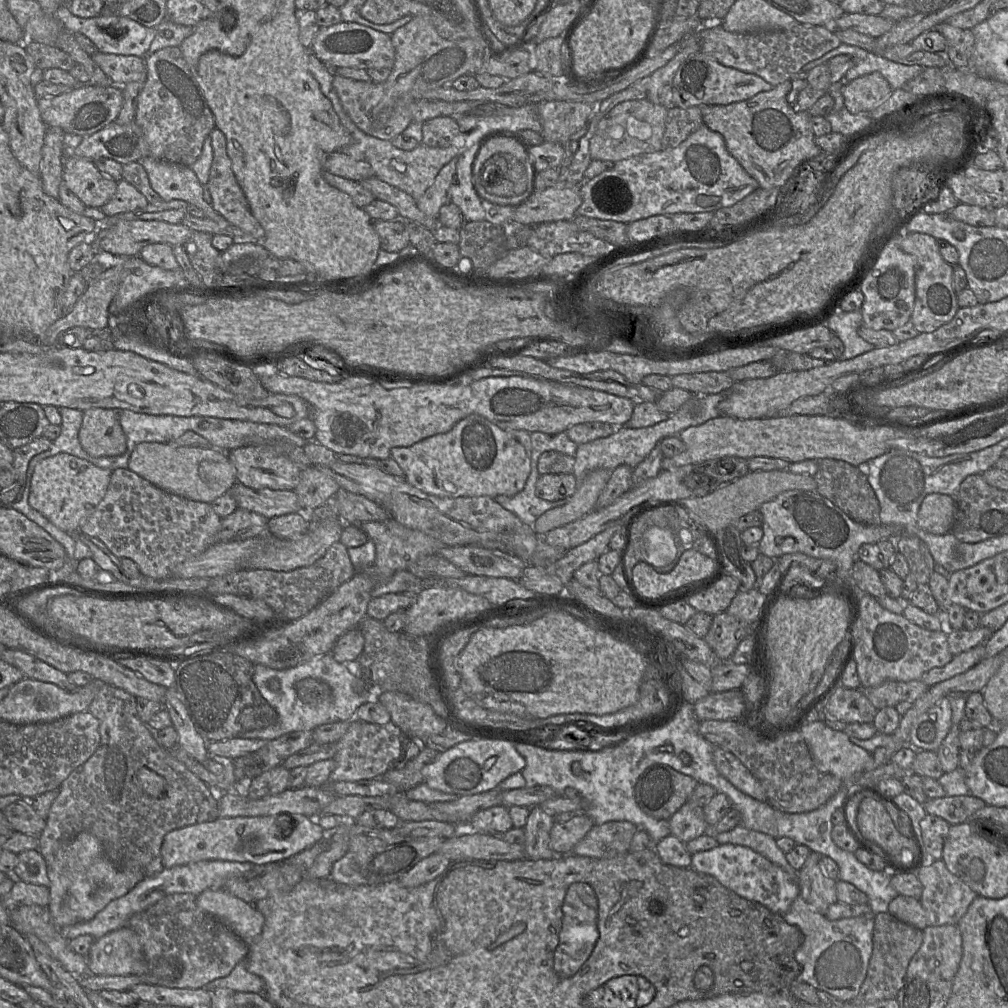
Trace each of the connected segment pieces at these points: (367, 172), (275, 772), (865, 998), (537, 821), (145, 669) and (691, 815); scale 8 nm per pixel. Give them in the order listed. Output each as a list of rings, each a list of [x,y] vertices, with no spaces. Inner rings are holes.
[[[336,151],[324,158],[324,171],[334,175],[361,182],[374,176],[370,164],[364,161],[357,161],[343,151]]]
[[[279,765],[247,781],[247,796],[251,799],[260,799],[279,794],[288,787],[290,787],[290,770]]]
[[[888,912],[874,916],[873,949],[866,978],[857,996],[848,1001],[857,1006],[881,1000],[895,999],[903,987],[904,978],[912,957],[922,945],[923,931],[908,925]]]
[[[540,806],[530,808],[524,827],[524,859],[548,860],[556,856],[550,847],[550,831],[553,824],[554,818],[543,811]]]
[[[136,657],[119,661],[122,666],[131,669],[149,682],[173,688],[175,685],[175,667],[166,661]]]
[[[687,802],[668,821],[670,833],[683,843],[706,834],[710,829],[705,821],[703,807]]]

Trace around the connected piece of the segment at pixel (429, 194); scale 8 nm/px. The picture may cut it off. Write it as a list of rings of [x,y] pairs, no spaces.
[[[458,157],[442,167],[434,183],[417,200],[418,208],[429,217],[438,217],[443,205],[452,202],[450,186],[456,173]]]

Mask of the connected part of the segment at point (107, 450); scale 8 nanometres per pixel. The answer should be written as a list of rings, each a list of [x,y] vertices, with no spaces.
[[[91,408],[83,411],[78,438],[93,457],[112,457],[125,453],[126,436],[118,419],[118,409]]]

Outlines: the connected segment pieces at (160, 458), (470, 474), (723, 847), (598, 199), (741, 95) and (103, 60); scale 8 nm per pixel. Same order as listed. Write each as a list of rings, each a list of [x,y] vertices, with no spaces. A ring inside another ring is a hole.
[[[173,441],[137,444],[129,457],[127,469],[165,492],[209,504],[225,494],[237,481],[235,467],[226,452],[214,447],[180,447]]]
[[[471,414],[460,420],[449,432],[427,437],[409,447],[393,447],[390,456],[397,462],[405,473],[406,480],[421,491],[444,498],[489,496],[492,499],[498,495],[514,496],[523,490],[531,472],[532,444],[530,433],[525,430],[504,431],[477,414]]]
[[[720,844],[717,847],[692,854],[693,870],[716,878],[723,886],[742,898],[759,903],[770,911],[783,915],[799,896],[800,888],[796,879],[752,849],[734,845]]]
[[[703,124],[677,147],[663,148],[656,152],[617,161],[612,169],[583,183],[580,186],[582,203],[576,211],[576,215],[629,224],[653,215],[715,212],[719,208],[734,205],[758,187],[758,181],[750,176],[729,153],[723,136]]]
[[[701,51],[691,55],[678,68],[672,86],[672,104],[681,108],[702,104],[725,105],[749,99],[773,86],[760,76],[719,63]]]
[[[97,52],[92,60],[115,85],[125,85],[139,79],[146,81],[146,64],[143,57]]]

